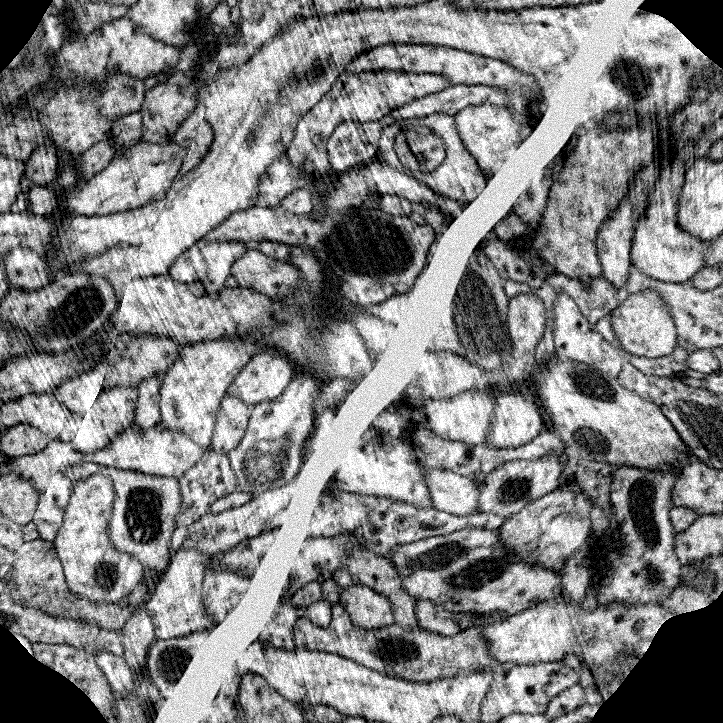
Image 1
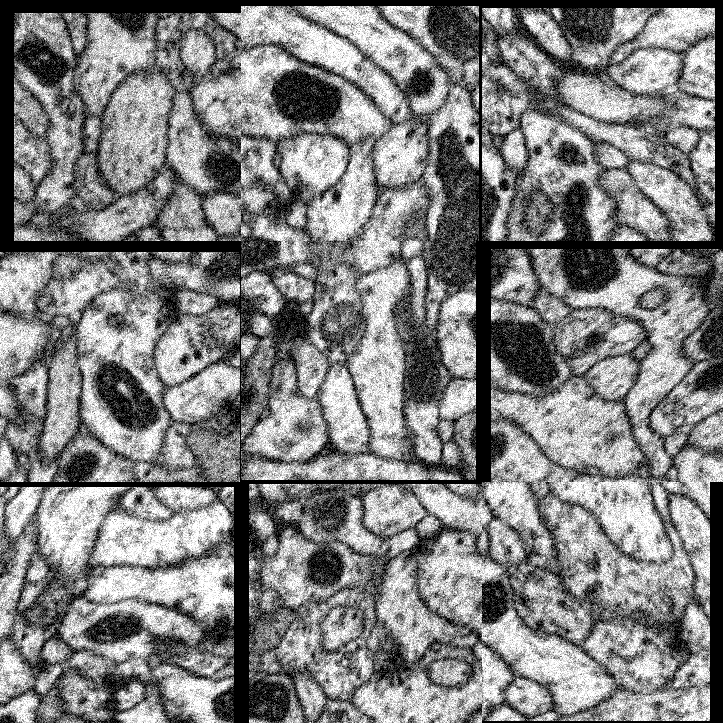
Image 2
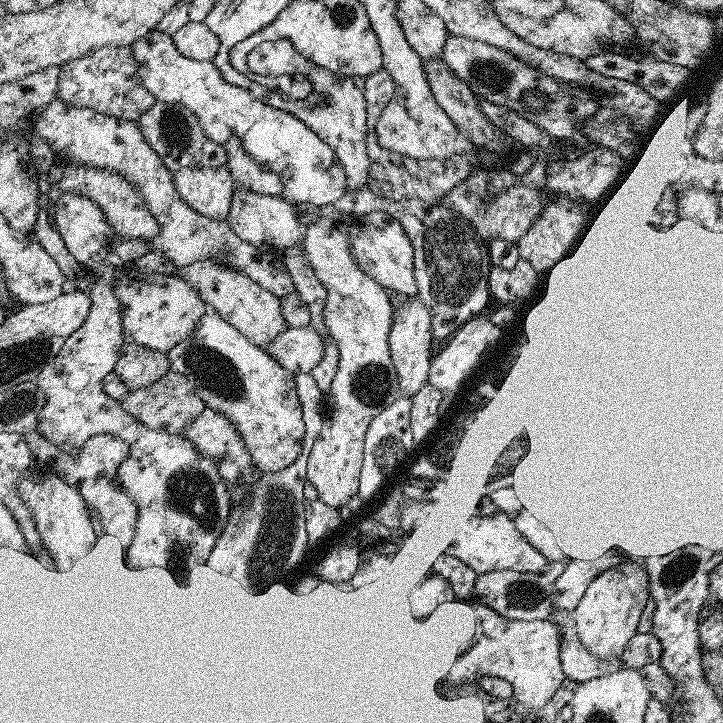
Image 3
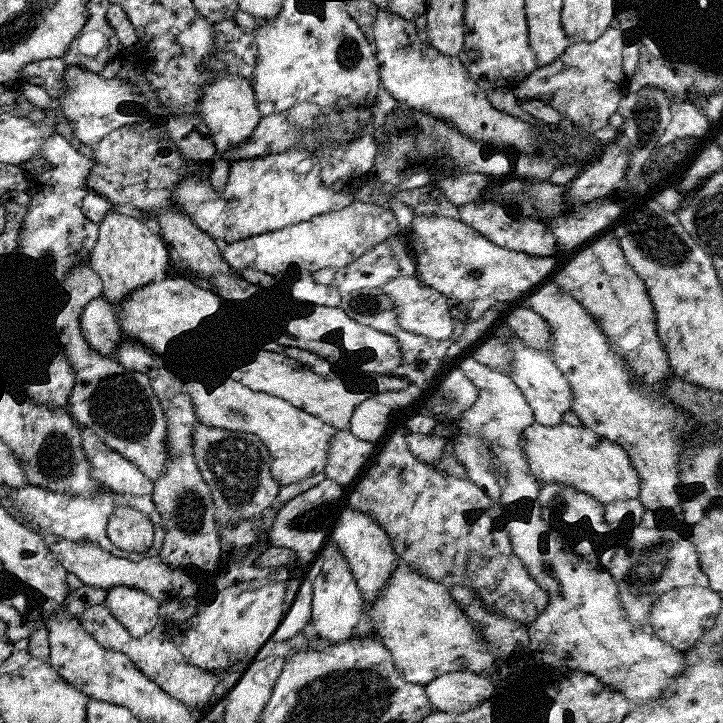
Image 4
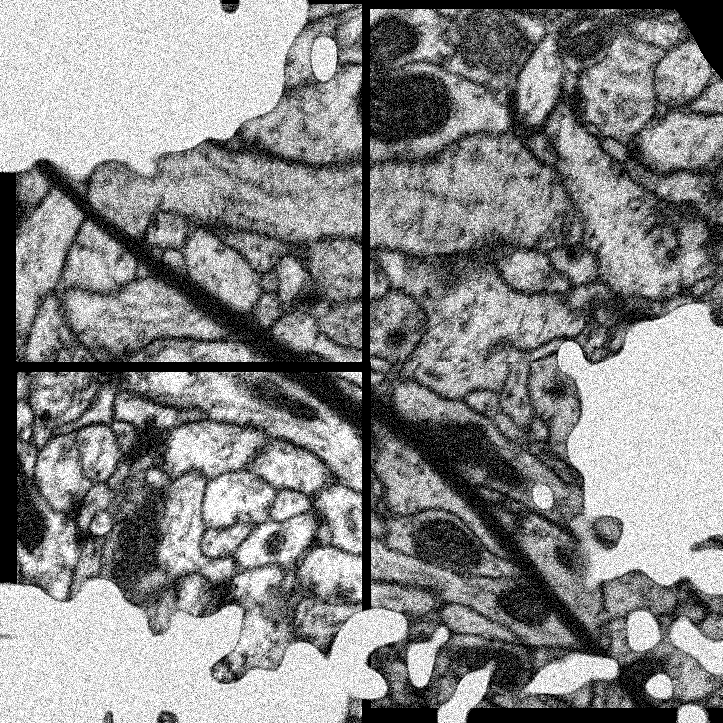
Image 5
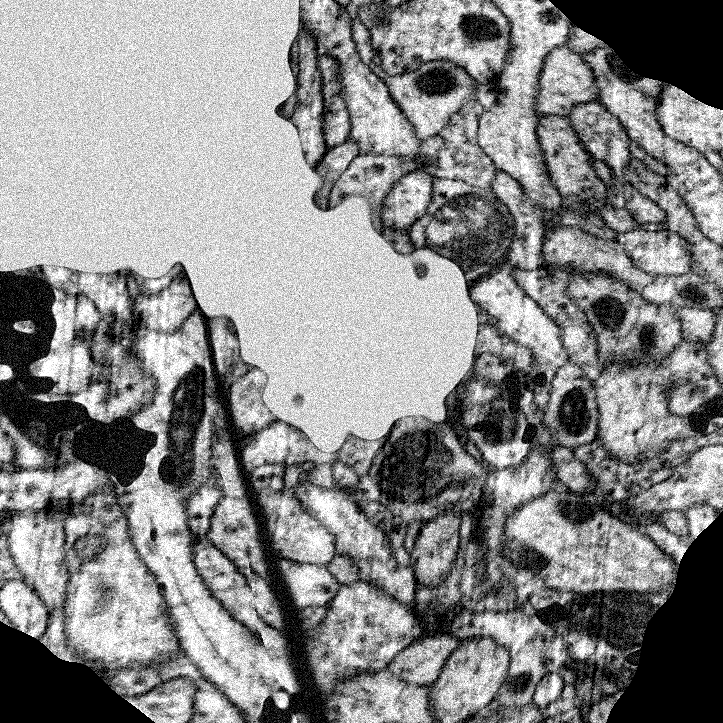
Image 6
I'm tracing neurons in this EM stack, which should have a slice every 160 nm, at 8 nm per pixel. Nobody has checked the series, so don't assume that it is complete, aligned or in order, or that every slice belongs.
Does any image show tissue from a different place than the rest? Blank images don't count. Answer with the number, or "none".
none

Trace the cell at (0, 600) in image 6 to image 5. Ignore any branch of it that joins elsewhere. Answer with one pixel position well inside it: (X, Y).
(675, 141)

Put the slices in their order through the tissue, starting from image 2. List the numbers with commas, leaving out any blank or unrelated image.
2, 3, 6, 1, 5, 4

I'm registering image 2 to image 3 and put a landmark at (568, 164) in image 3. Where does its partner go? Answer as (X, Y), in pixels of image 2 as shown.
(174, 628)

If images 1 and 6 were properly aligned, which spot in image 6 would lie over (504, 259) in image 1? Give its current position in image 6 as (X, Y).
(383, 536)

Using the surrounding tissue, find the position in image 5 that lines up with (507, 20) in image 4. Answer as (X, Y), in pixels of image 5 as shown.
(702, 134)

